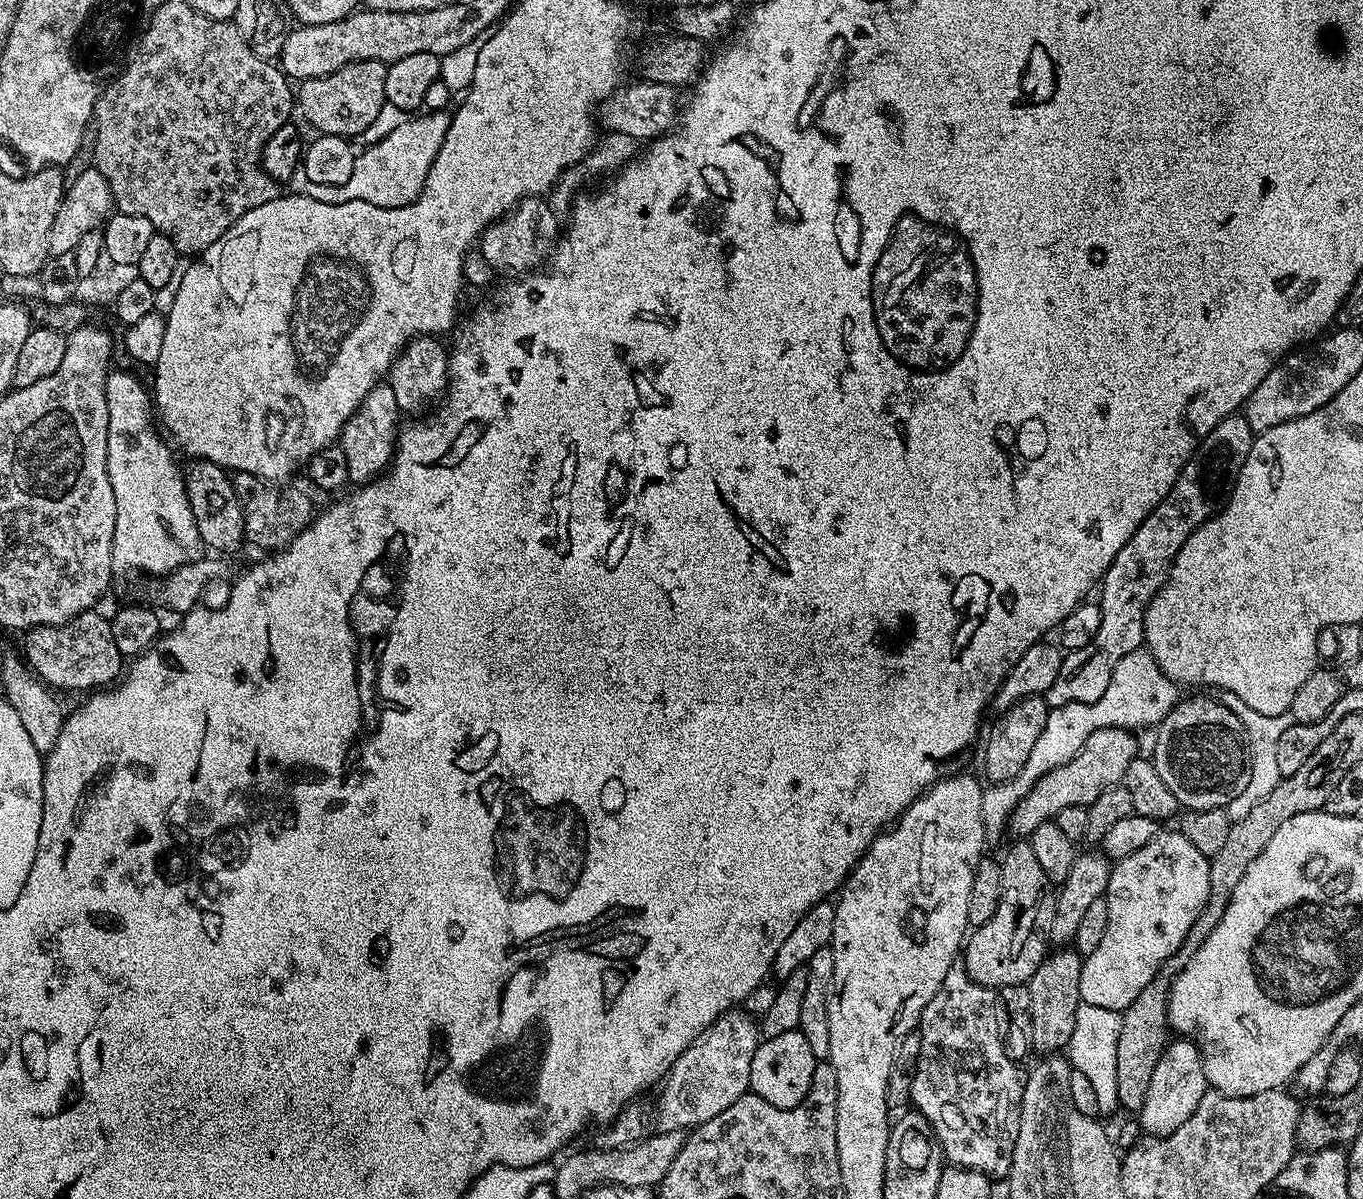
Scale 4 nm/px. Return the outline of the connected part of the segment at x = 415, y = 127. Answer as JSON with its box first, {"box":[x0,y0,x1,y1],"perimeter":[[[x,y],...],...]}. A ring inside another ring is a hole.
{"box":[308,111,451,208],"perimeter":[[[447,111],[420,115],[407,118],[404,124],[395,128],[385,139],[365,147],[356,157],[350,184],[344,183],[344,190],[342,186],[340,190],[332,190],[332,186],[320,188],[320,183],[312,188],[308,186],[308,190],[320,194],[320,199],[324,198],[324,202],[330,200],[330,205],[338,205],[338,200],[346,202],[346,198],[370,202],[383,208],[401,208],[412,204],[425,186],[426,175],[441,149],[451,120]]]}

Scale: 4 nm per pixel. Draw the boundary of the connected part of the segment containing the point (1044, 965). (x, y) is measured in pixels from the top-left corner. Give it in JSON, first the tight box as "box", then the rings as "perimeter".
{"box":[1026,947,1082,1054],"perimeter":[[[1071,947],[1052,950],[1026,981],[1030,990],[1030,1022],[1032,1023],[1032,1046],[1040,1054],[1056,1054],[1067,1049],[1070,1034],[1074,1034],[1074,1017],[1081,1004],[1080,979],[1082,957]]]}

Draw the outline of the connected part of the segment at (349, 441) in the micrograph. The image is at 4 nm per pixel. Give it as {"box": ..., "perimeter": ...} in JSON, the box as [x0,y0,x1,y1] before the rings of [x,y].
{"box":[338,382,402,485],"perimeter":[[[387,382],[376,384],[374,390],[366,394],[358,410],[346,421],[344,429],[340,431],[338,447],[342,450],[342,454],[346,454],[346,470],[353,485],[370,483],[391,464],[401,424],[402,413],[398,406],[398,398],[394,398],[394,390]]]}

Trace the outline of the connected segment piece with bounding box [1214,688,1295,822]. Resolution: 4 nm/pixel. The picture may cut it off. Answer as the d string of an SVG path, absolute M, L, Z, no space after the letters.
M1215 689L1214 698L1222 706L1226 706L1226 710L1230 710L1235 717L1242 722L1244 732L1248 735L1248 751L1249 764L1251 766L1250 781L1242 790L1242 794L1236 795L1234 799L1226 805L1226 811L1231 821L1238 821L1250 814L1250 811L1258 804L1266 795L1274 790L1276 785L1280 784L1281 776L1278 774L1278 761L1276 753L1278 751L1278 740L1282 736L1283 731L1288 730L1290 726L1295 724L1295 720L1291 711L1284 712L1282 715L1264 715L1258 710L1253 710L1238 694L1234 694L1230 690Z

